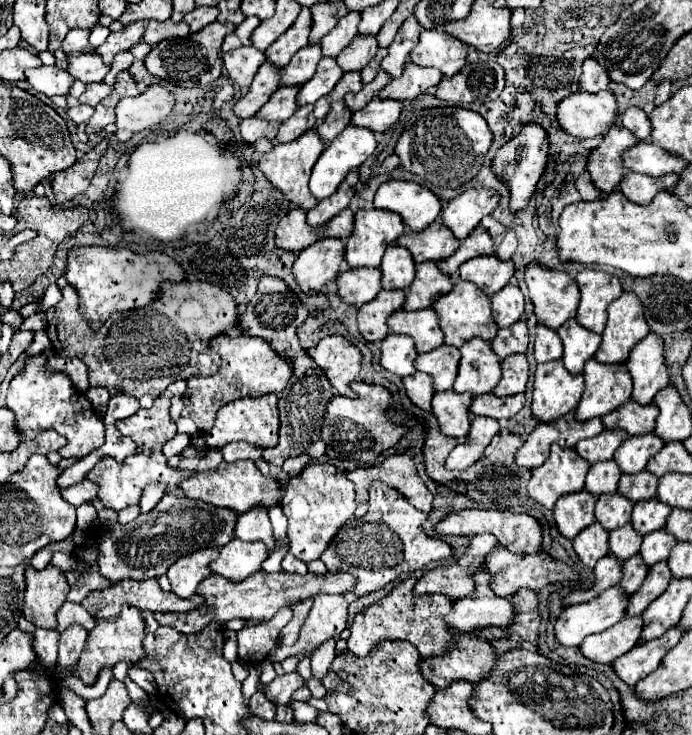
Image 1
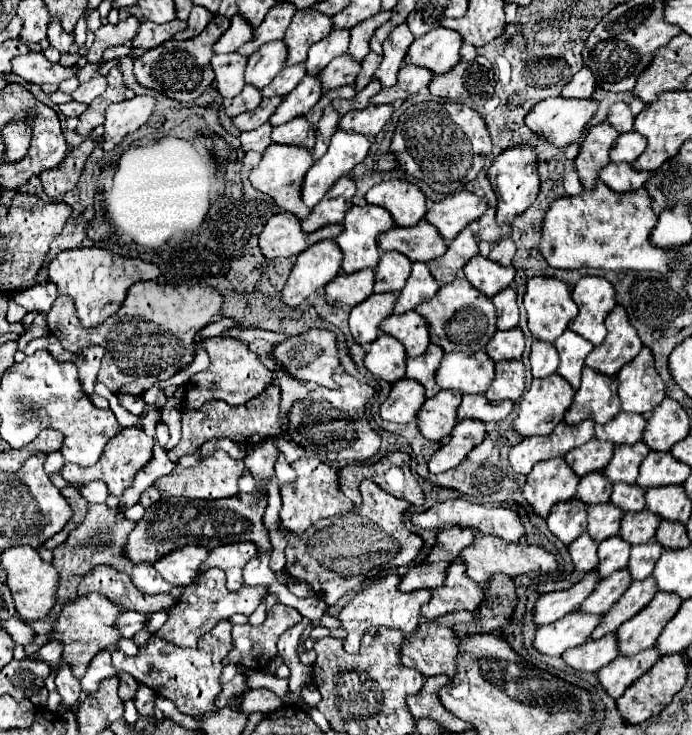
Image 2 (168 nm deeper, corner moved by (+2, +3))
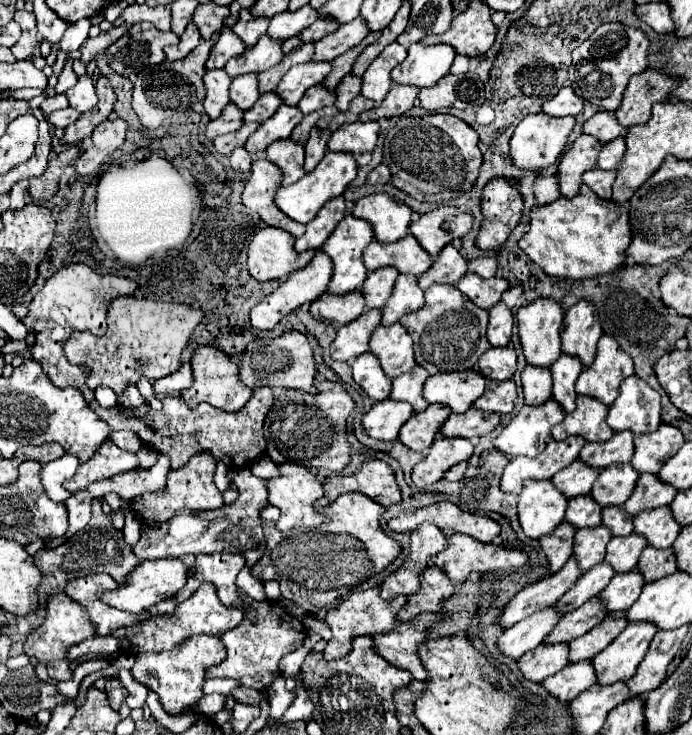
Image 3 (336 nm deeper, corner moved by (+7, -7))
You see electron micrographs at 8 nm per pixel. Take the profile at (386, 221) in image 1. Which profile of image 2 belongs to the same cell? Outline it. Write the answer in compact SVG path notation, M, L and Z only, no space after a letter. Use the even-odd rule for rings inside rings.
M364 204L364 206L352 206L346 212L346 218L342 222L342 232L336 238L336 244L340 246L344 260L342 260L342 272L352 274L364 268L376 268L378 260L380 260L380 248L376 244L378 234L388 232L390 228L394 228L392 216L388 210L380 208L380 206L372 206L372 204Z

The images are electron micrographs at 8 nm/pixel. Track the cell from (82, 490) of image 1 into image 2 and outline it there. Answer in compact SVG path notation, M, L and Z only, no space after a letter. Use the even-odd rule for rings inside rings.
M90 482L90 484L86 484L80 492L82 492L82 496L84 496L90 504L106 502L106 498L108 498L108 486L106 486L104 482Z

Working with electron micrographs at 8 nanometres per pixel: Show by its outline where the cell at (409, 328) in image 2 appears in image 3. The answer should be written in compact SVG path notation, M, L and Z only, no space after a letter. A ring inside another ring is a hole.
M399 322L393 326L379 326L369 340L369 348L379 358L389 378L397 378L417 364L413 354L413 340Z

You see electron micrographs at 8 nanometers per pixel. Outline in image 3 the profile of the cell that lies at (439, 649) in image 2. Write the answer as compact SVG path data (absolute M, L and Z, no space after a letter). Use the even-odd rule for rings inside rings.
M425 614L425 620L423 616L417 616L413 624L399 624L393 632L373 636L377 644L377 654L381 654L391 666L409 670L413 678L425 680L427 670L423 668L419 646L427 640L427 634L429 634L427 628L441 620L443 620L441 614Z

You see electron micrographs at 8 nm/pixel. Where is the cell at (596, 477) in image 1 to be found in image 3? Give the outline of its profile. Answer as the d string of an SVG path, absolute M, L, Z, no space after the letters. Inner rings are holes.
M589 494L575 496L569 500L565 520L569 520L577 528L597 526L597 524L601 524L601 506Z

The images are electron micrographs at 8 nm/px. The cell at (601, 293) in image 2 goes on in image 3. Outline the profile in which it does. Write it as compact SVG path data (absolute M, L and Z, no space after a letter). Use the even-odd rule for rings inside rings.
M581 298L575 306L571 306L565 312L565 320L561 328L563 352L583 360L585 368L595 360L597 342L601 334L603 328L599 318L595 316L595 306L591 300Z

